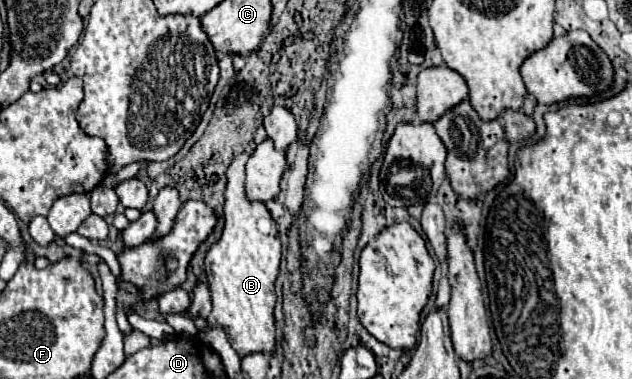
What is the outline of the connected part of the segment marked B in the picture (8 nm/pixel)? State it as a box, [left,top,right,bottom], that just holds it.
[205,154,281,358]

